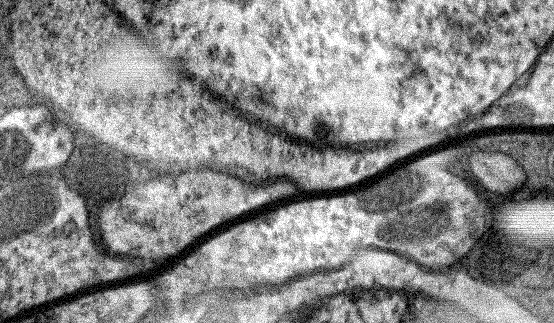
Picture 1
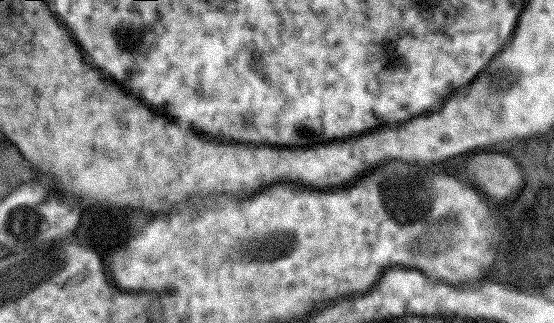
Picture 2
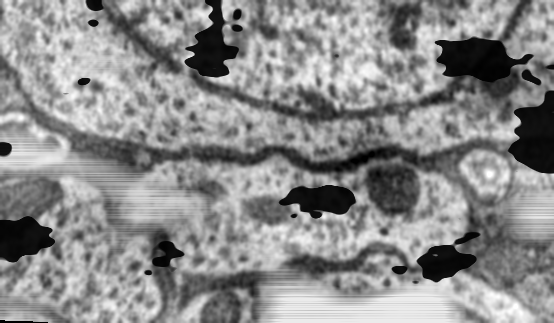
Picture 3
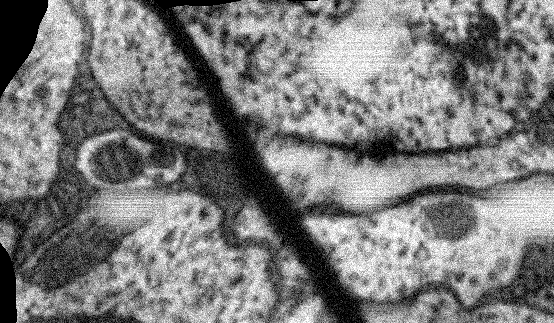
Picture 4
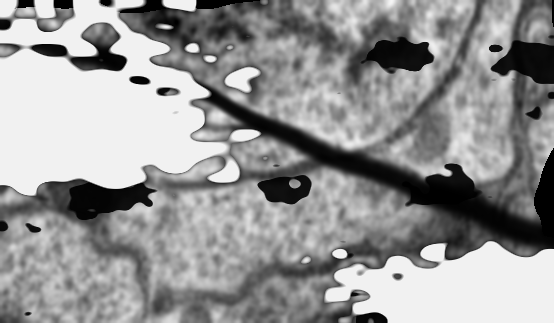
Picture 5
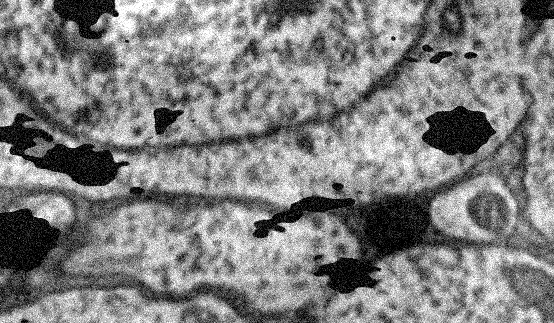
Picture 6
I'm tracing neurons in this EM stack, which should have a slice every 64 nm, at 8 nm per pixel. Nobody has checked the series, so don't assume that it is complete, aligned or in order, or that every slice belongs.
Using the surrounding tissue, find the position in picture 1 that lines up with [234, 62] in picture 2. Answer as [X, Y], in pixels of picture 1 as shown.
[252, 31]

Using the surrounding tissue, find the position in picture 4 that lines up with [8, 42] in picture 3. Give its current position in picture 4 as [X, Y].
[98, 63]

